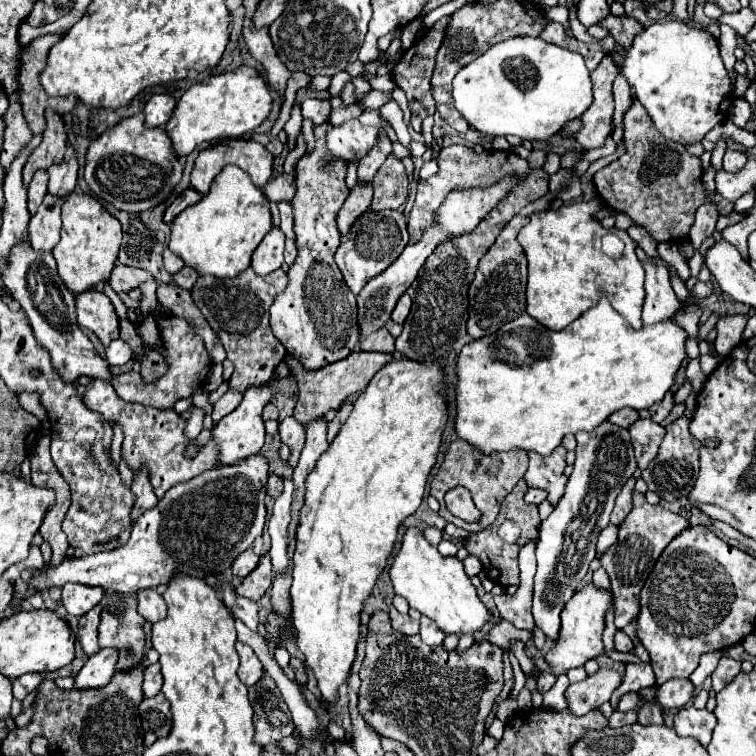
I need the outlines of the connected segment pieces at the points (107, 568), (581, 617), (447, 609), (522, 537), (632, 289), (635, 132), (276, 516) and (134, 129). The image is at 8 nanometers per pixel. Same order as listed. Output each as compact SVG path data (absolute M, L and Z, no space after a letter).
M259 453L257 457L249 457L249 461L241 461L241 465L213 467L191 481L179 483L171 487L153 509L137 517L125 545L95 555L65 557L59 565L39 569L39 573L27 581L27 591L15 591L11 607L19 609L19 605L37 591L63 587L65 583L137 593L137 589L167 585L175 573L201 579L205 575L219 575L263 533L267 515L265 485L267 461Z
M593 583L587 585L585 589L577 591L573 595L573 599L569 599L565 609L561 611L559 637L551 643L551 649L545 653L545 661L551 667L553 675L563 675L569 669L583 667L589 659L595 659L599 655L607 655L612 660L625 665L640 663L640 659L633 652L609 652L605 651L605 647L603 647L601 633L603 633L603 627L605 627L605 613L611 609L611 605L613 605L613 595L607 593L607 591L599 591Z
M407 527L405 535L403 535L403 541L401 541L401 549L393 557L393 565L389 567L389 579L393 583L395 593L409 601L409 607L413 607L421 615L427 615L429 619L433 619L445 633L459 633L459 635L471 633L473 635L475 631L481 629L483 623L489 621L489 611L481 603L481 599L477 597L477 591L475 591L471 579L465 575L463 563L457 557L443 557L437 551L437 547L433 547L423 537L423 531L419 527Z
M519 481L513 491L503 499L501 503L501 511L497 515L497 519L493 521L491 527L479 531L479 533L471 533L471 537L467 541L463 541L465 549L471 555L477 555L483 563L483 571L493 571L491 577L497 585L509 587L509 585L519 585L519 567L517 567L517 555L519 549L523 545L527 545L529 541L537 541L539 539L539 513L535 505L527 505L523 501L525 493L527 493L527 485L525 481Z
M599 199L575 201L555 211L533 213L531 221L521 229L519 243L529 261L527 281L527 313L553 331L565 329L581 313L595 307L599 295L605 293L613 309L623 315L633 329L641 327L641 305L645 299L645 271L635 255L635 245L625 245L619 259L611 259L601 251L601 237L607 233L591 215L601 209Z
M633 99L633 105L625 113L625 147L625 155L597 171L593 183L605 205L627 213L633 223L643 227L657 243L687 239L695 211L705 203L715 203L719 215L731 213L731 201L725 201L717 191L713 195L705 191L699 157L689 155L685 145L665 139L637 99Z
M281 475L283 493L275 499L271 515L269 515L269 535L271 535L271 563L273 569L285 569L287 565L287 527L289 527L289 509L291 509L291 493L293 479Z
M153 95L147 101L143 113L145 125L155 129L147 129L143 125L143 113L137 113L107 129L89 145L85 157L85 181L95 197L105 203L111 203L115 209L129 213L153 209L169 197L173 187L181 181L183 173L183 165L179 163L179 157L171 147L171 139L165 129L161 129L171 119L173 109L175 99L171 95Z

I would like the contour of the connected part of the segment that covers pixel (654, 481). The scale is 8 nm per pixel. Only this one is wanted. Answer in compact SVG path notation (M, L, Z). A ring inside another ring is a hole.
M681 417L667 427L667 435L659 447L659 455L653 463L641 473L641 479L649 485L649 491L657 493L665 501L675 501L679 497L687 497L695 485L699 473L699 447L701 443L689 433L689 419Z

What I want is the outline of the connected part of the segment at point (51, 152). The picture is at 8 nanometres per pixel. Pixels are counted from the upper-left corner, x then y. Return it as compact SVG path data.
M45 109L45 117L47 117L47 127L43 131L43 141L31 153L31 157L23 169L25 185L29 185L29 181L33 179L33 173L37 169L49 169L49 165L61 163L65 157L67 131L65 131L63 117L59 113L55 113L53 109Z

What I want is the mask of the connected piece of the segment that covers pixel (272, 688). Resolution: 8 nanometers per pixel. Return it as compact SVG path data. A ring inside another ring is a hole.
M265 677L249 687L249 701L255 709L255 741L261 747L273 745L293 733L293 719L289 717L289 709L277 685L273 685L273 679Z

